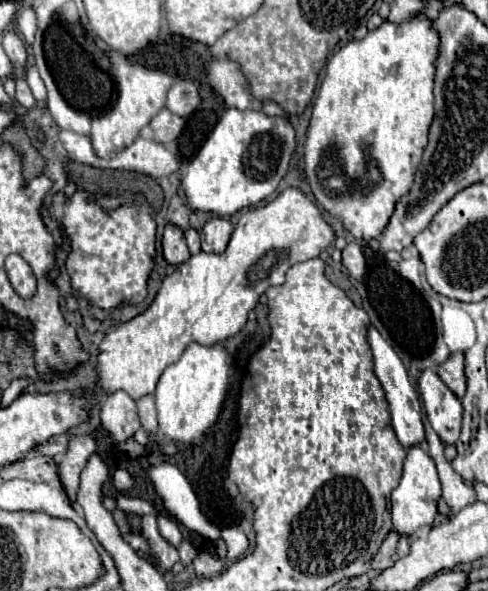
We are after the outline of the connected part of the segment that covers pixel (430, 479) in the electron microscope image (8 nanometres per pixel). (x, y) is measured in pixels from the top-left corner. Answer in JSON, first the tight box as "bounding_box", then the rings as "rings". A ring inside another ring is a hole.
{"bounding_box":[390,446,442,536],"rings":[[[422,446],[408,448],[408,456],[404,462],[404,476],[398,488],[392,490],[390,496],[390,510],[392,510],[392,524],[398,536],[412,536],[418,528],[430,526],[438,514],[438,500],[442,496],[440,480],[436,474],[434,460],[426,454]]]}

